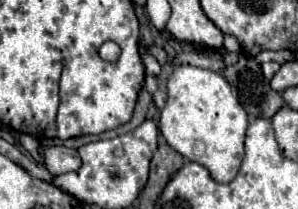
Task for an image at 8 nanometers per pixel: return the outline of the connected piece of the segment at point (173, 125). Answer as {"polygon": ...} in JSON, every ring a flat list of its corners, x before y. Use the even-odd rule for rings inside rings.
{"polygon":[[188,64,176,66,168,78,168,102,160,112,158,126,164,140,176,152,180,152,186,160,208,168,216,182,226,184,234,180,244,156,248,116,240,102,232,96,230,84,224,76]]}

